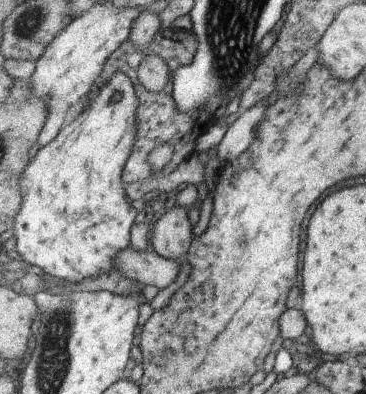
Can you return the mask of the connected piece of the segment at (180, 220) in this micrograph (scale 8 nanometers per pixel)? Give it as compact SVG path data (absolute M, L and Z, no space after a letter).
M174 206L155 222L151 236L152 248L166 259L184 260L192 245L192 227L188 207Z

